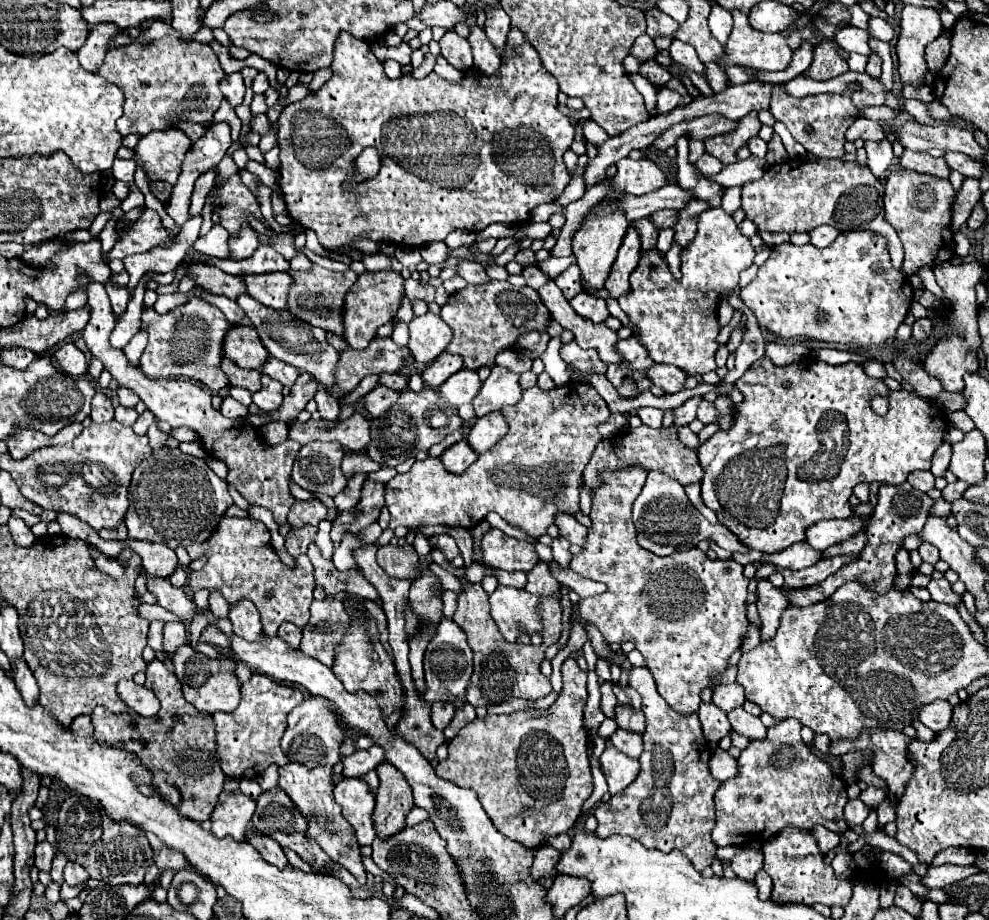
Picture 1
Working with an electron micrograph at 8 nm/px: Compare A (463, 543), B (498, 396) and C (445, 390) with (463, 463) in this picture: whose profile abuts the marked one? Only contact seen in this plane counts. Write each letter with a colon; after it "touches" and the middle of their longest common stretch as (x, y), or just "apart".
A: apart
B: apart
C: apart

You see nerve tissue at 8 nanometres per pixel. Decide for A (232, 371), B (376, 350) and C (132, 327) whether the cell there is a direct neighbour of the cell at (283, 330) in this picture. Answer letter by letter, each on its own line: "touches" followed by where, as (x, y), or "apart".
A: apart
B: touches (334, 372)
C: apart

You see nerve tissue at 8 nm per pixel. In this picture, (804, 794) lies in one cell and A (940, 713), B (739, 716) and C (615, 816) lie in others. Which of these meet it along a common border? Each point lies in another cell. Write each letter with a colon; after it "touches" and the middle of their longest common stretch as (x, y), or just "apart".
A: apart
B: touches (762, 738)
C: touches (715, 817)

